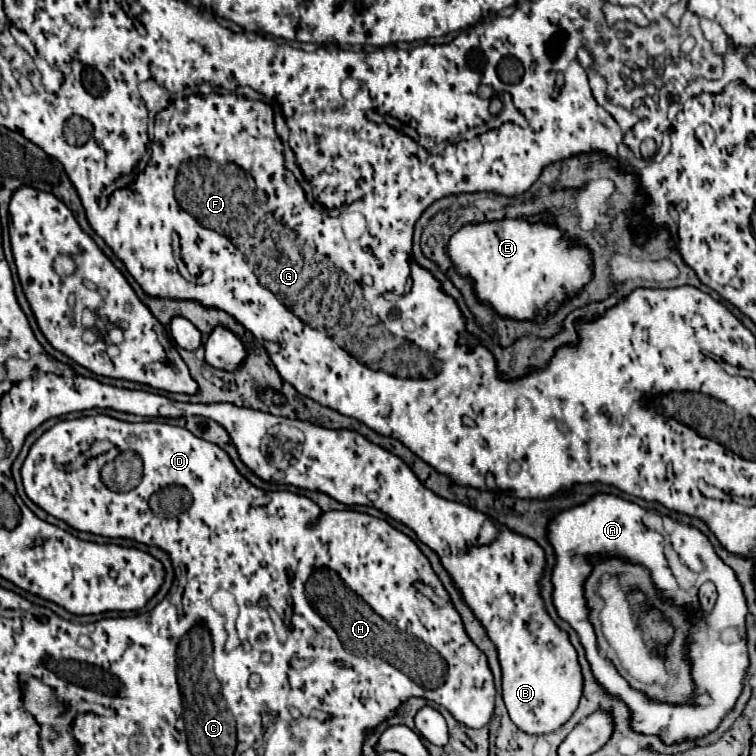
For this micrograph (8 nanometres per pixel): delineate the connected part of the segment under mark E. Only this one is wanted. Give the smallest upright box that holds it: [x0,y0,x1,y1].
[448,218,592,320]

